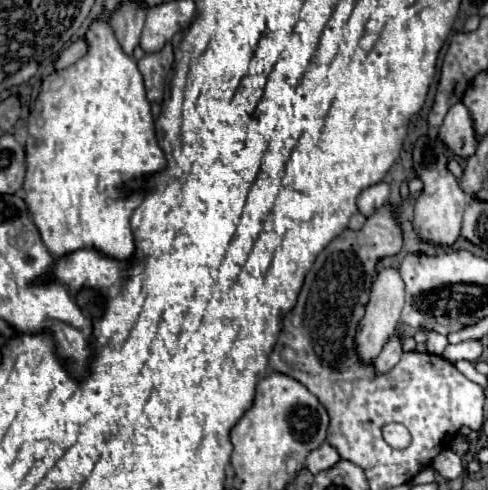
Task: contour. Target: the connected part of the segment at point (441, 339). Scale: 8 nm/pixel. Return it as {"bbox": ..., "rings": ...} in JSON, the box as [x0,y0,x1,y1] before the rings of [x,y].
{"bbox":[426,331,447,355],"rings":[[[430,331],[428,340],[426,341],[427,350],[431,354],[442,355],[445,346],[447,346],[447,338],[435,331]]]}

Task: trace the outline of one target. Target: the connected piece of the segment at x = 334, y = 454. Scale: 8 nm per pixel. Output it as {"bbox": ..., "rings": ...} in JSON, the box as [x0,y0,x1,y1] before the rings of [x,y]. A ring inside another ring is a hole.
{"bbox":[307,440,341,474],"rings":[[[325,440],[315,452],[311,452],[311,454],[307,456],[307,468],[309,468],[313,474],[319,474],[319,472],[323,472],[323,470],[333,468],[339,460],[341,460],[339,452]]]}

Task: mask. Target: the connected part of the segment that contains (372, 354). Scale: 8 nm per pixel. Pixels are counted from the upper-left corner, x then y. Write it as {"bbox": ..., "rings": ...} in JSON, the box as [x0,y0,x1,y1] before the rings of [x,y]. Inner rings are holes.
{"bbox":[355,268,405,364],"rings":[[[395,268],[381,270],[377,280],[373,282],[371,300],[367,304],[367,312],[365,312],[363,320],[359,322],[357,336],[355,336],[355,350],[357,350],[357,356],[359,356],[359,360],[363,364],[373,364],[373,360],[379,356],[381,348],[393,336],[393,332],[395,332],[397,324],[399,324],[399,314],[401,314],[401,308],[403,308],[403,298],[405,298],[405,290],[403,290],[403,280],[399,276],[399,270],[395,270]]]}

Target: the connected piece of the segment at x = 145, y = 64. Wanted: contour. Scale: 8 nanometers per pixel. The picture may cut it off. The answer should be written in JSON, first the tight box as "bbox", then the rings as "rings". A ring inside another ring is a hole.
{"bbox":[137,44,173,102],"rings":[[[167,44],[161,52],[143,56],[137,62],[139,72],[143,74],[143,80],[145,80],[145,90],[147,90],[149,102],[161,102],[163,100],[163,88],[165,88],[165,80],[169,76],[171,64],[173,64],[171,44]]]}

